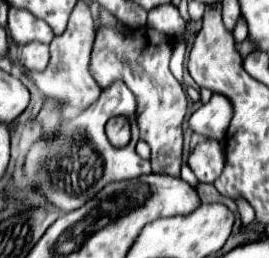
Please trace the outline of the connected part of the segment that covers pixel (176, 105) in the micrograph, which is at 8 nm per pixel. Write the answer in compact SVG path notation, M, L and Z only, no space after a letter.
M141 27L137 31L129 31L125 35L117 35L111 29L99 29L95 47L91 53L91 73L101 89L109 87L111 81L121 79L137 97L137 125L141 139L151 147L151 167L155 173L171 173L179 175L181 167L181 123L187 111L187 93L183 85L169 71L171 57L171 41L169 37Z

